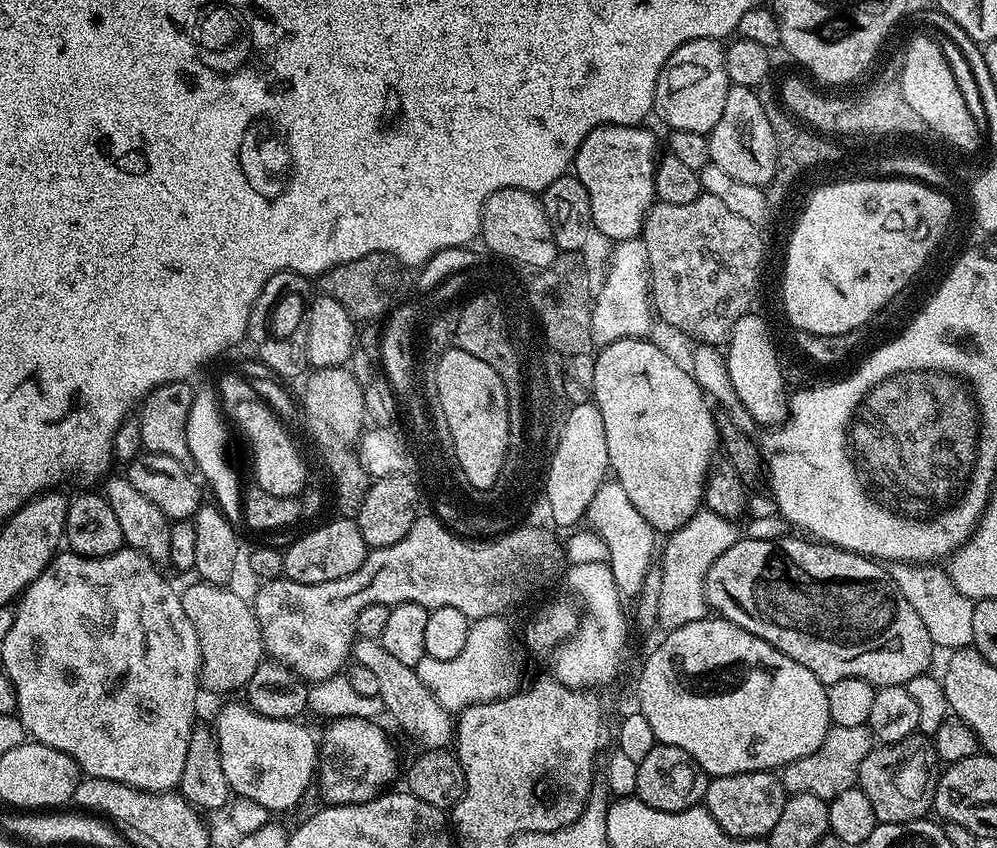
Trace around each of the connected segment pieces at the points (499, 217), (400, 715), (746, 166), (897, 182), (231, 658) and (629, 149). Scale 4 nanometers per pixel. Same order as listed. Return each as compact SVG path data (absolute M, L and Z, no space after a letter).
M500 188L484 204L486 216L480 220L480 233L488 235L489 244L498 252L514 256L529 264L547 264L552 260L556 246L550 222L541 197L521 188Z
M357 639L352 646L351 659L355 663L367 666L372 673L378 678L378 690L380 691L379 703L384 703L384 708L409 732L412 736L417 736L428 748L442 748L451 745L454 740L454 716L453 713L447 712L426 690L422 682L420 673L415 668L405 666L404 663L398 662L380 645L379 640L362 640Z
M732 84L726 94L726 106L722 106L722 118L712 128L708 136L708 145L710 146L710 161L717 164L730 178L738 178L738 182L750 182L767 186L776 178L776 173L772 171L772 135L768 131L767 120L760 111L760 98L753 89L746 86Z
M903 178L893 180L887 179L865 179L857 183L842 182L836 180L824 184L808 200L792 237L788 240L788 257L784 260L784 312L788 320L793 324L793 329L810 331L814 335L846 334L847 331L854 331L855 328L864 328L871 316L876 316L916 275L921 275L925 269L920 264L924 256L928 256L928 248L932 244L939 244L936 236L940 236L940 228L944 228L944 220L951 220L948 216L948 203L951 200L944 200L944 196L936 196L936 192L924 192L924 188L916 188L916 184L908 184Z
M195 582L188 589L180 592L180 601L182 602L182 610L186 610L186 618L190 618L190 622L194 622L194 634L198 634L198 646L200 647L200 683L205 689L208 688L212 692L232 692L235 688L243 689L249 682L250 678L254 678L254 670L258 670L260 663L266 659L266 649L264 646L264 635L260 629L260 623L256 617L253 605L248 604L236 592L231 592L231 587L223 584L209 584L207 582Z
M603 124L595 128L576 152L574 174L590 194L592 226L611 242L635 240L644 227L644 216L656 200L656 140L644 126Z

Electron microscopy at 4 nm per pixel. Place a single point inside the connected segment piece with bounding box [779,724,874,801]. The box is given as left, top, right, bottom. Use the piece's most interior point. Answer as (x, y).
(832, 768)

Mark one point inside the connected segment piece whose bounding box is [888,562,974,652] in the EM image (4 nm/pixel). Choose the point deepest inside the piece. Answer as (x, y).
(946, 613)

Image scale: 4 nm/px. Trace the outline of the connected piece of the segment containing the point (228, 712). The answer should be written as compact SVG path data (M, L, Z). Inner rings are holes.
M248 702L224 704L214 723L216 741L220 747L222 770L226 770L226 782L237 797L253 799L269 809L272 814L292 808L304 796L308 787L313 787L318 772L318 740L311 736L296 720L279 720L256 712Z

